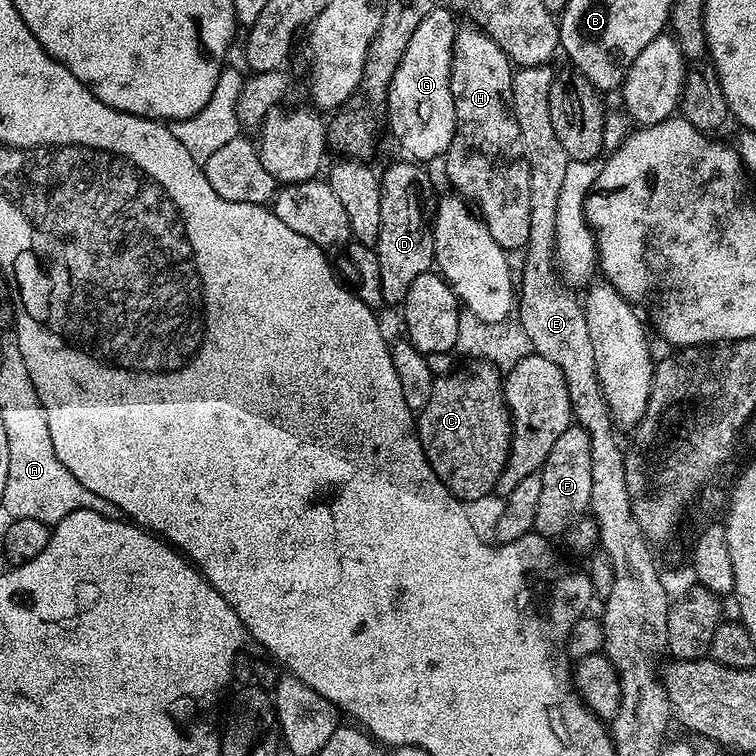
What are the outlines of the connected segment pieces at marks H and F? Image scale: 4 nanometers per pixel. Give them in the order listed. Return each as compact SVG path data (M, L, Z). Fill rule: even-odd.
M475 26L457 27L456 46L452 57L450 90L456 100L456 129L447 152L442 157L444 172L453 184L455 195L474 206L490 230L494 242L505 250L527 249L530 238L530 170L524 157L524 143L512 112L512 74L514 64L484 31Z
M573 426L554 442L542 471L542 494L538 494L535 531L545 538L563 537L568 529L585 515L592 502L592 458L588 431Z

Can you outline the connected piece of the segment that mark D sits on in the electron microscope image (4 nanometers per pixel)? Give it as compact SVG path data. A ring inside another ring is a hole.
M411 159L396 160L380 176L380 237L375 250L382 282L384 304L403 305L406 290L418 274L433 271L436 243L432 237L430 216L424 213L424 172Z

